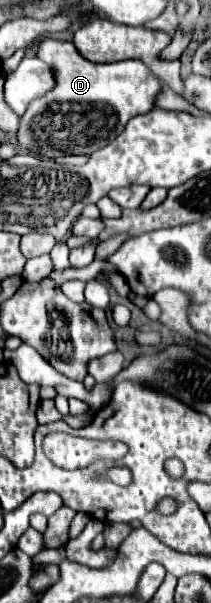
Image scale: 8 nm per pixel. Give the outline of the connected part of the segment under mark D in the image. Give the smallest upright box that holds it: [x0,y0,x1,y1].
[17,40,161,160]

